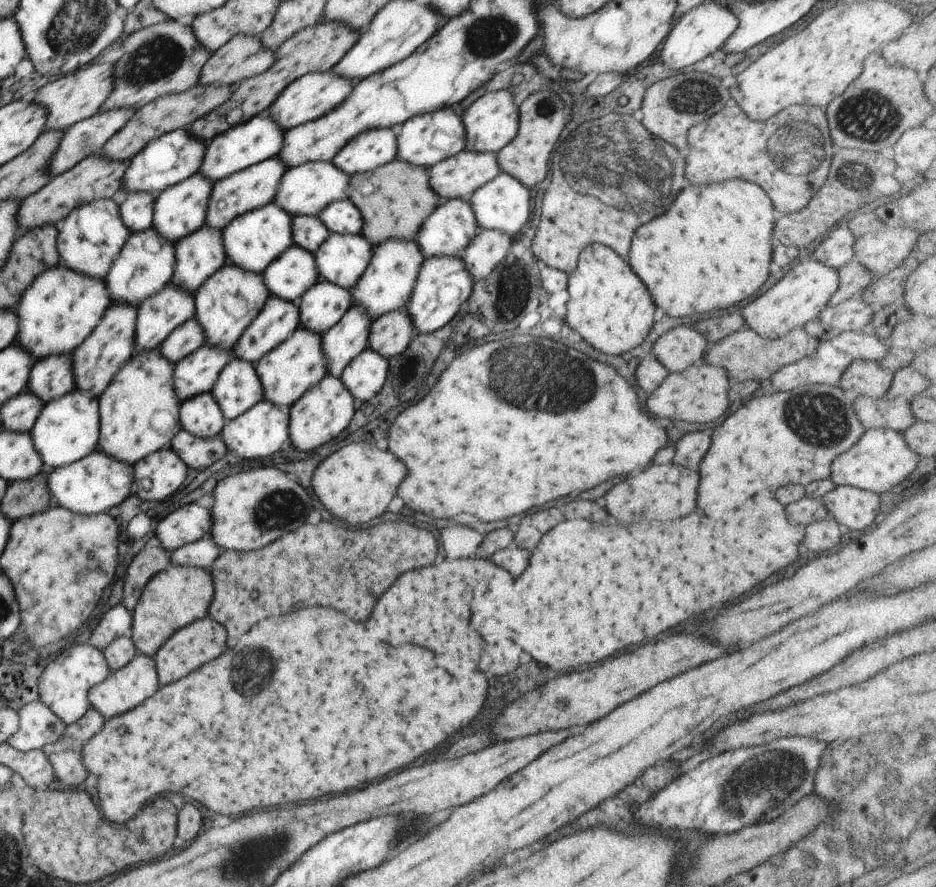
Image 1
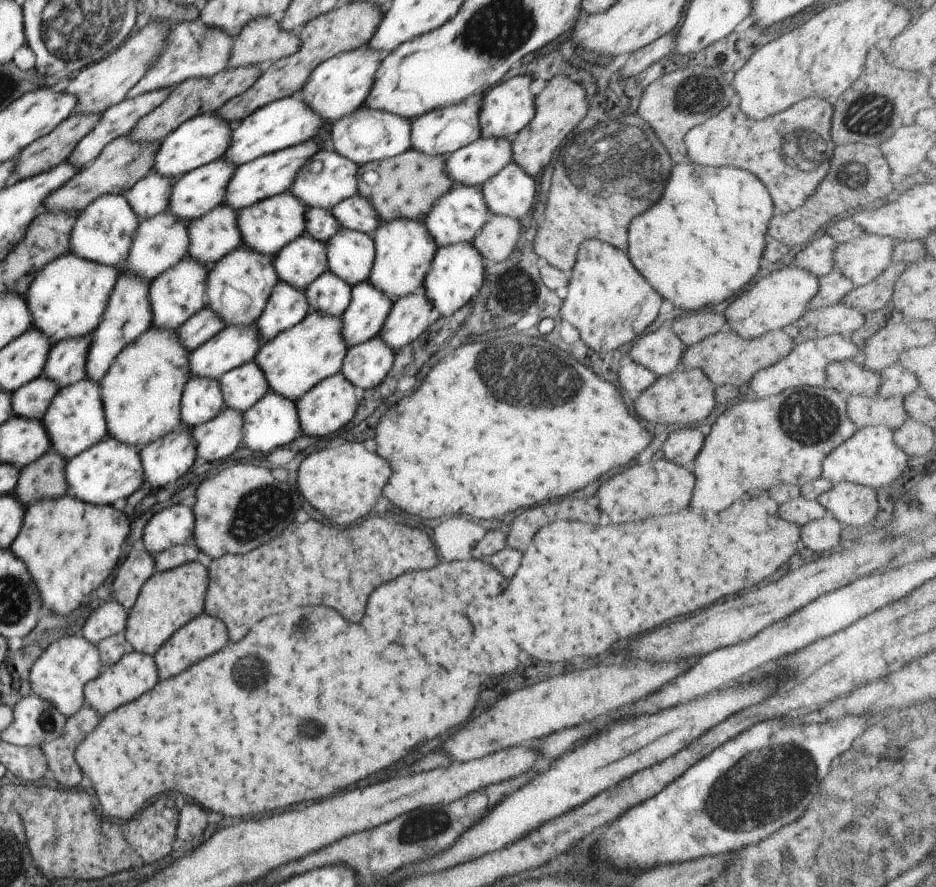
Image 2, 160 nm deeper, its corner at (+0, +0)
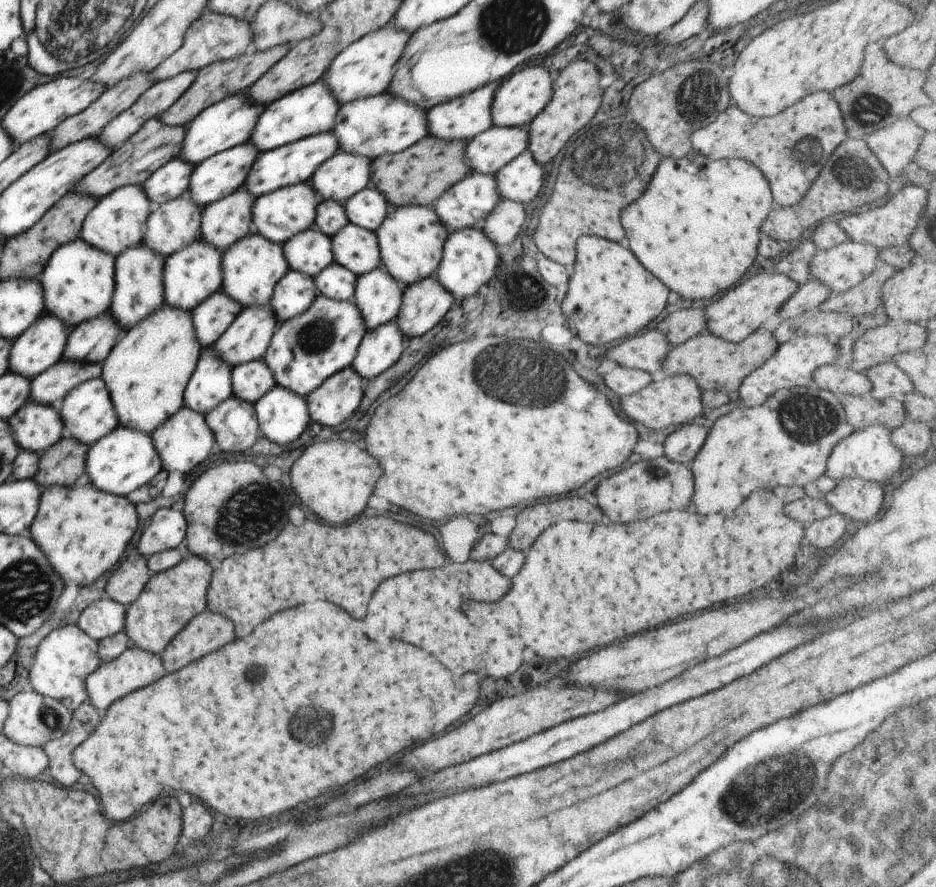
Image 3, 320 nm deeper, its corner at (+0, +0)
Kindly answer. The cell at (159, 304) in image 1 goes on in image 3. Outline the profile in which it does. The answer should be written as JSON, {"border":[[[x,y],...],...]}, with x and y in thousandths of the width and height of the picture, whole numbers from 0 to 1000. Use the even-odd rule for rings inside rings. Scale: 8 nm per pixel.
{"border":[[[210,268],[203,277],[184,286],[175,293],[173,322],[175,322],[175,345],[190,347],[194,352],[205,352],[222,338],[226,331],[236,328],[237,321],[237,289],[233,280],[216,273]]]}

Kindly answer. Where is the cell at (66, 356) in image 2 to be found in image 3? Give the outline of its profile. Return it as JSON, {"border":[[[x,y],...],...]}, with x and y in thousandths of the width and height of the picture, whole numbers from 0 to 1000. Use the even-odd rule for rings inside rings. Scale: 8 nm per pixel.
{"border":[[[118,351],[111,352],[76,372],[66,406],[110,410],[131,375]]]}

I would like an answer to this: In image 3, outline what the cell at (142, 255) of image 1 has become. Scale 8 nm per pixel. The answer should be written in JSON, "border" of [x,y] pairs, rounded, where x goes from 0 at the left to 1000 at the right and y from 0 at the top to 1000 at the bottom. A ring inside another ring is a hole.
{"border":[[[201,215],[187,225],[173,230],[158,244],[151,276],[159,283],[167,284],[167,289],[175,289],[176,292],[203,277],[213,267],[216,237],[217,234],[203,223]]]}

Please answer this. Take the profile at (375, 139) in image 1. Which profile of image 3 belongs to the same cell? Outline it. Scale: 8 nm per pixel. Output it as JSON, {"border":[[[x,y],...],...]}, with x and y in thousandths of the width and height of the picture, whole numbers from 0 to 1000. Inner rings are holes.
{"border":[[[411,103],[406,107],[393,108],[364,120],[355,149],[361,158],[363,170],[389,176],[397,182],[410,174],[429,171],[454,156],[457,152],[455,131],[455,125]]]}

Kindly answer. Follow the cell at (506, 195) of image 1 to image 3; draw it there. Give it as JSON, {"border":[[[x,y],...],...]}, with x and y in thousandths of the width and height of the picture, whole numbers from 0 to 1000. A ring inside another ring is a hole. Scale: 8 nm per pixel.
{"border":[[[563,169],[541,185],[529,197],[530,216],[536,225],[562,230],[578,220],[581,214],[579,187]]]}

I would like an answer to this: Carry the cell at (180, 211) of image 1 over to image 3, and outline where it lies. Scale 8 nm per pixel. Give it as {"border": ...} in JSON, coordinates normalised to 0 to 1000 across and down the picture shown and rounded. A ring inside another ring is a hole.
{"border":[[[267,159],[261,162],[250,165],[235,174],[231,174],[216,184],[213,184],[205,192],[205,198],[203,198],[203,207],[201,207],[201,219],[203,223],[212,230],[212,232],[218,234],[226,228],[231,228],[241,221],[246,221],[260,212],[261,205],[267,195],[267,189],[271,180],[279,174],[276,171]]]}

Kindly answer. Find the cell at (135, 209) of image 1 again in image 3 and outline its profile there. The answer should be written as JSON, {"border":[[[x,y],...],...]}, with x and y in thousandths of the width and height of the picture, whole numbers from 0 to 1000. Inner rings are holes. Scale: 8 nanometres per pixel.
{"border":[[[189,177],[167,192],[151,209],[151,214],[154,214],[156,223],[160,225],[161,238],[167,238],[173,230],[197,220],[201,215],[203,198],[207,189],[205,185]]]}

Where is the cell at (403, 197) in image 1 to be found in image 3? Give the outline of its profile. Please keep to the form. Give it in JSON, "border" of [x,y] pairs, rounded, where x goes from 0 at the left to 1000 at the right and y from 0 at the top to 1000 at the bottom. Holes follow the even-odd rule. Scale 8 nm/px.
{"border":[[[456,152],[429,171],[410,174],[399,179],[395,209],[412,221],[419,236],[431,232],[462,233],[474,216],[502,196],[501,185],[496,178],[498,162],[496,158],[474,160],[466,153]]]}

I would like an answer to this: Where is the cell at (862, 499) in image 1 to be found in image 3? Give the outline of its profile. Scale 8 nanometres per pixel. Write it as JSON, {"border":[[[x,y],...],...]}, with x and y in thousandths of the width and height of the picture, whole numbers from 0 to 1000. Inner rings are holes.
{"border":[[[905,539],[894,542],[892,550],[881,558],[881,565],[890,577],[901,579],[905,585],[927,589],[942,575],[944,552],[941,545],[920,539]]]}

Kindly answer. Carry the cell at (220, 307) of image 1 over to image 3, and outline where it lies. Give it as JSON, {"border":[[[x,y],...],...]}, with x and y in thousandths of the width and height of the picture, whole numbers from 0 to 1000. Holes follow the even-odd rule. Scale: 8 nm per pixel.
{"border":[[[268,260],[265,266],[238,284],[236,328],[239,334],[252,338],[252,343],[256,343],[260,348],[284,345],[290,340],[295,320],[308,307],[308,295],[303,293],[301,276],[293,275]]]}

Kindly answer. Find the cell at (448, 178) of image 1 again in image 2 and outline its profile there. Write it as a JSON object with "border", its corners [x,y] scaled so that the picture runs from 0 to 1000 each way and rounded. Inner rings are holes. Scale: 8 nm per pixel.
{"border":[[[513,156],[478,176],[474,189],[487,209],[514,212],[547,183],[547,161],[538,156]]]}

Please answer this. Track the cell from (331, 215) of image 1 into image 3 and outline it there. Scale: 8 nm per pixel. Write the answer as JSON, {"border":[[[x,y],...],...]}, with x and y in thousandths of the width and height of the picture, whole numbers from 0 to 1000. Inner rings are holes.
{"border":[[[397,209],[378,219],[368,230],[368,241],[372,251],[401,262],[410,246],[419,237],[412,221],[406,219]]]}

